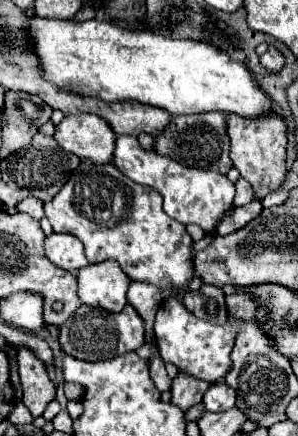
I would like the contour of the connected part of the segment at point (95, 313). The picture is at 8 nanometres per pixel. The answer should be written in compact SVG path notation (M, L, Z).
M129 303L119 313L111 313L101 307L81 305L77 313L73 313L73 317L69 317L69 321L59 327L59 343L65 353L81 361L105 361L139 349L145 343L145 331L141 315L135 313Z

